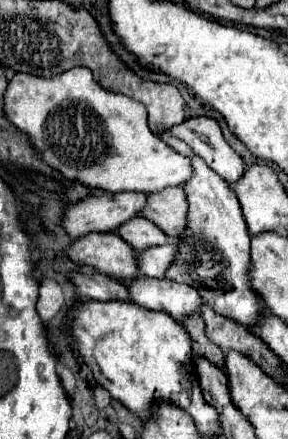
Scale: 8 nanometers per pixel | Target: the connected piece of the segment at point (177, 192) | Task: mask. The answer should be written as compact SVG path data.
M169 187L167 191L149 195L147 211L143 211L143 217L159 225L161 231L169 235L173 241L183 241L189 221L187 213L189 213L189 201L183 187Z

